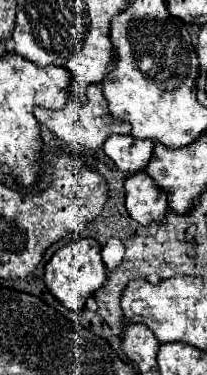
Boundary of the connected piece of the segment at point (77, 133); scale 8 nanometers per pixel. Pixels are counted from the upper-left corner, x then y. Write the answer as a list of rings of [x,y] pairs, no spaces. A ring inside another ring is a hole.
[[[93,85],[89,87],[87,93],[87,105],[79,105],[79,99],[69,99],[69,103],[65,105],[65,109],[61,111],[49,111],[49,109],[39,109],[35,111],[35,117],[41,125],[45,125],[51,133],[55,133],[61,141],[77,147],[77,149],[89,149],[89,151],[97,151],[103,147],[105,139],[111,135],[129,135],[131,127],[125,121],[113,119],[107,111],[107,101],[103,97],[101,87]]]

